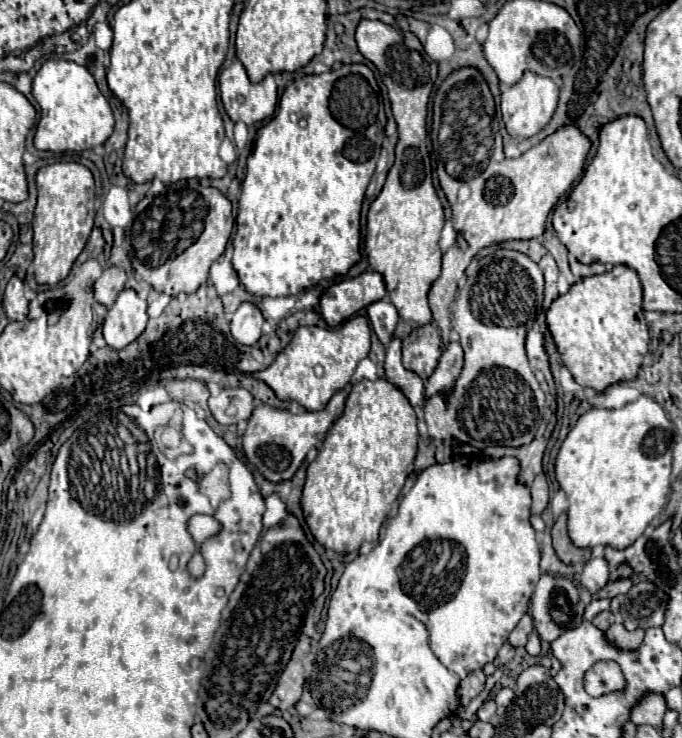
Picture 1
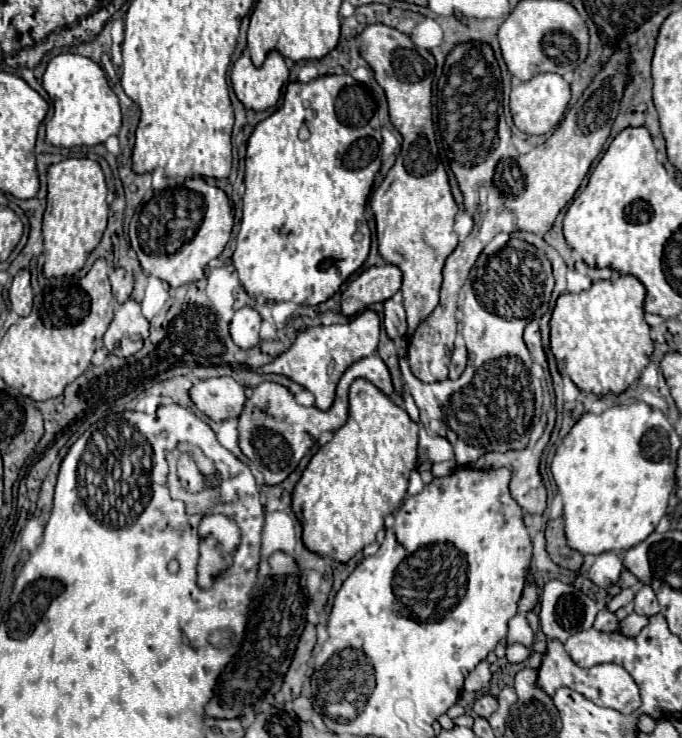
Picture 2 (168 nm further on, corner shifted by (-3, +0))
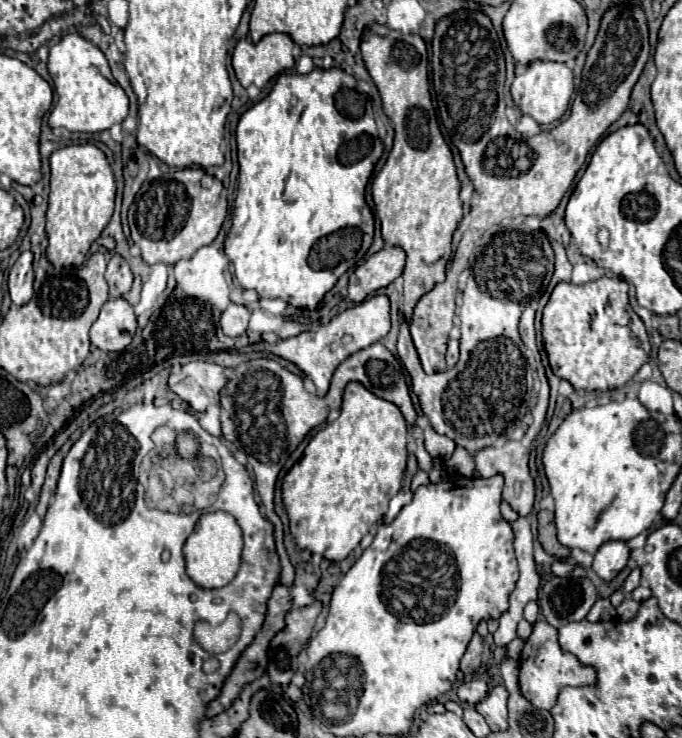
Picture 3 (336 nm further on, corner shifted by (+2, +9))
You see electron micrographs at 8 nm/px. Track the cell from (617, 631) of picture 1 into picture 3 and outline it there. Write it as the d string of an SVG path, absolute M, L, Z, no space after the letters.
M624 599L622 605L616 609L618 619L620 619L620 621L630 621L630 619L634 619L634 615L638 613L638 607L640 607L640 603L636 603L634 599Z

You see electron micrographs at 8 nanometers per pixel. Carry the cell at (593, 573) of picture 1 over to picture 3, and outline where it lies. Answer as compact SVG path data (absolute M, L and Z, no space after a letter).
M608 541L594 555L592 569L604 581L612 581L628 563L630 547L624 541Z

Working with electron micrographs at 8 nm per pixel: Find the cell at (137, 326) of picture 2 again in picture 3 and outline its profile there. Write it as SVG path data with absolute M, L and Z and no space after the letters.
M122 297L110 299L90 329L90 343L100 351L122 351L130 345L134 331L136 315L132 305Z

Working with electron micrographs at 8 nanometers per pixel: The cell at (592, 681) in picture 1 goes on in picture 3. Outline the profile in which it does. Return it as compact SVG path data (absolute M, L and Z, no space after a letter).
M544 619L534 623L532 635L526 639L524 649L520 653L520 673L518 673L518 685L520 693L536 707L536 709L552 709L560 689L564 687L580 687L580 685L592 685L596 681L596 673L592 667L584 667L578 663L578 659L570 653L564 653L558 645L558 631L546 623Z

